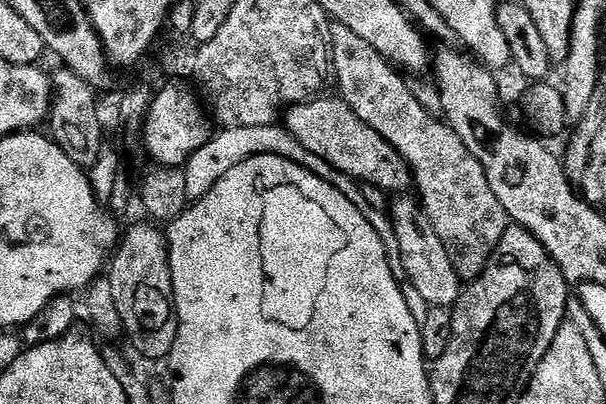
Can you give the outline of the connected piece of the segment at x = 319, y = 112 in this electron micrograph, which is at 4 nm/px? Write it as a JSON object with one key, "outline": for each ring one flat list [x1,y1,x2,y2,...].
{"outline":[[326,98,307,100,305,104,297,104,289,109,284,118,284,127,294,140,298,139,308,151,323,156,344,175,363,180,366,186,386,186,389,180,398,184,402,176,411,175,410,166,404,157,372,125,359,118,353,103,322,99]]}

